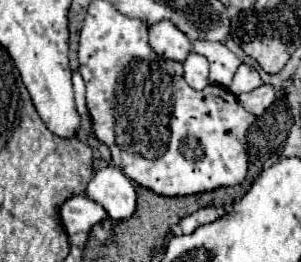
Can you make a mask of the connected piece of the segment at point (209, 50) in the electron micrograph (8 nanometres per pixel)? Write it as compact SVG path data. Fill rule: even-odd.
M206 39L192 41L192 53L204 55L210 63L210 83L220 87L230 87L232 77L240 65L240 59L224 45Z

